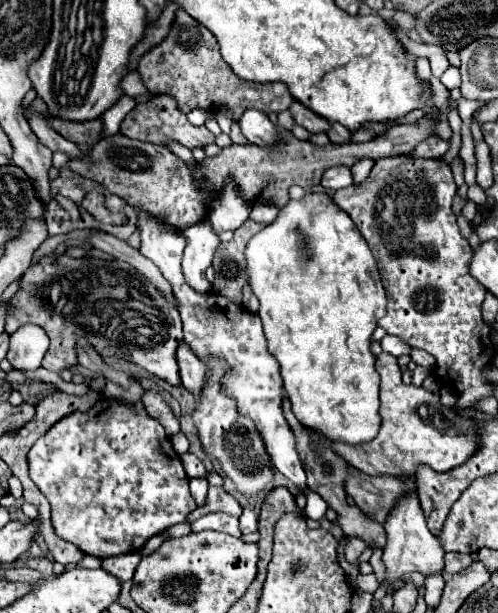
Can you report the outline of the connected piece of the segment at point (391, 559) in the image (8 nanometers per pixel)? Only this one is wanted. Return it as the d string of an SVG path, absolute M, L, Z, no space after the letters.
M416 491L406 493L398 503L396 509L392 509L392 513L388 515L386 523L384 523L386 535L388 535L388 543L382 555L382 561L386 565L386 585L388 585L388 593L392 593L390 585L394 581L398 581L402 575L406 573L422 573L424 577L428 575L438 575L444 573L444 549L442 543L438 541L438 537L434 537L428 527L426 527L426 519L424 513L420 509L420 503L416 499Z

